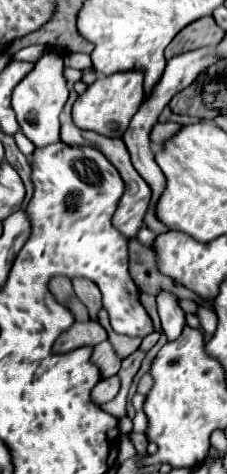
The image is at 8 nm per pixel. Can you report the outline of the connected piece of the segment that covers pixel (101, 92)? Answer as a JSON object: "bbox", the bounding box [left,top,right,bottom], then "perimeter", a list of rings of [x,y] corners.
{"bbox":[72,72,144,138],"perimeter":[[[120,72],[110,78],[98,76],[94,84],[88,86],[84,94],[78,96],[78,100],[72,106],[72,120],[80,130],[90,130],[106,138],[122,138],[128,130],[128,124],[132,116],[138,112],[140,104],[144,100],[144,88],[142,88],[142,72]]]}

